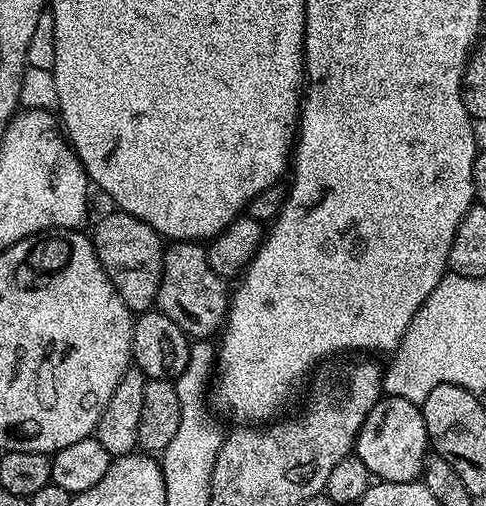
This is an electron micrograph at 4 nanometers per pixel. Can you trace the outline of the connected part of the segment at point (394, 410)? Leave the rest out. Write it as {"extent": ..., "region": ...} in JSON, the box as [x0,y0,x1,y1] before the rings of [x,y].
{"extent":[355,395,431,483],"region":[[[385,395],[367,413],[367,421],[357,434],[355,454],[367,465],[370,476],[387,483],[416,483],[425,469],[425,458],[431,453],[425,428],[425,412],[420,406],[398,395]]]}

